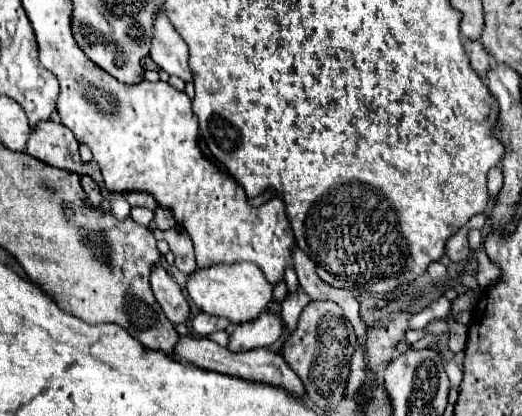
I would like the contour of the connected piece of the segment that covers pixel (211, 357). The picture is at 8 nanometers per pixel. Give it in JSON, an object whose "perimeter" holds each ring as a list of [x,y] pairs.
{"perimeter":[[[182,335],[174,347],[174,355],[180,361],[188,361],[200,369],[208,369],[208,371],[218,371],[224,375],[232,375],[232,377],[242,377],[242,379],[250,379],[250,381],[262,381],[262,383],[270,383],[270,385],[278,385],[288,389],[294,397],[302,397],[304,395],[304,385],[300,381],[300,377],[296,377],[296,373],[288,367],[288,363],[282,359],[280,353],[274,353],[270,349],[256,349],[256,351],[244,351],[244,353],[232,353],[226,347],[220,347],[216,343],[212,343],[208,337],[194,337],[194,335]]]}

